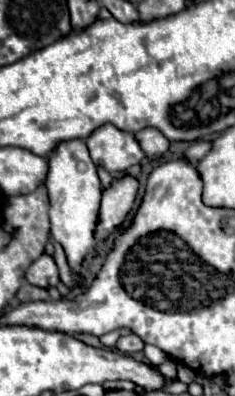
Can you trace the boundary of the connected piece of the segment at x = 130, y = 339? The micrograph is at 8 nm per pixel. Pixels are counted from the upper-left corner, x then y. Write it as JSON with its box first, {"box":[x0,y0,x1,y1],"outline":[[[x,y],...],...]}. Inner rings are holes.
{"box":[117,333,145,353],"outline":[[[133,333],[127,335],[127,337],[121,337],[117,341],[117,349],[121,353],[137,353],[137,351],[143,351],[143,347],[145,347],[145,343],[141,341],[141,337],[137,337]]]}

